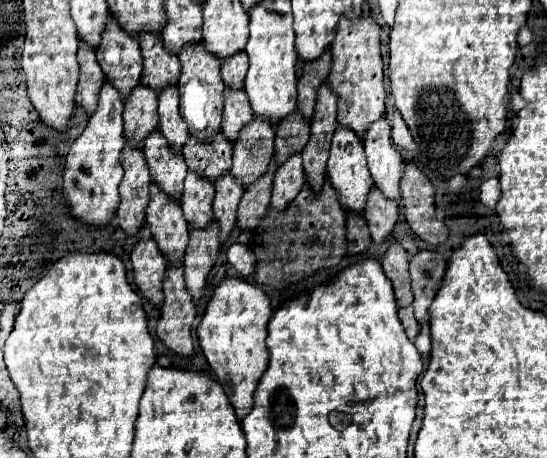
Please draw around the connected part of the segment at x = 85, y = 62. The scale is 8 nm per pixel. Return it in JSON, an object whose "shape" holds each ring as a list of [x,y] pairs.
{"shape":[[[79,39],[79,53],[77,61],[81,67],[79,73],[79,105],[85,107],[85,111],[91,115],[97,107],[97,93],[105,81],[105,75],[95,59],[95,49],[87,45],[87,41]]]}

